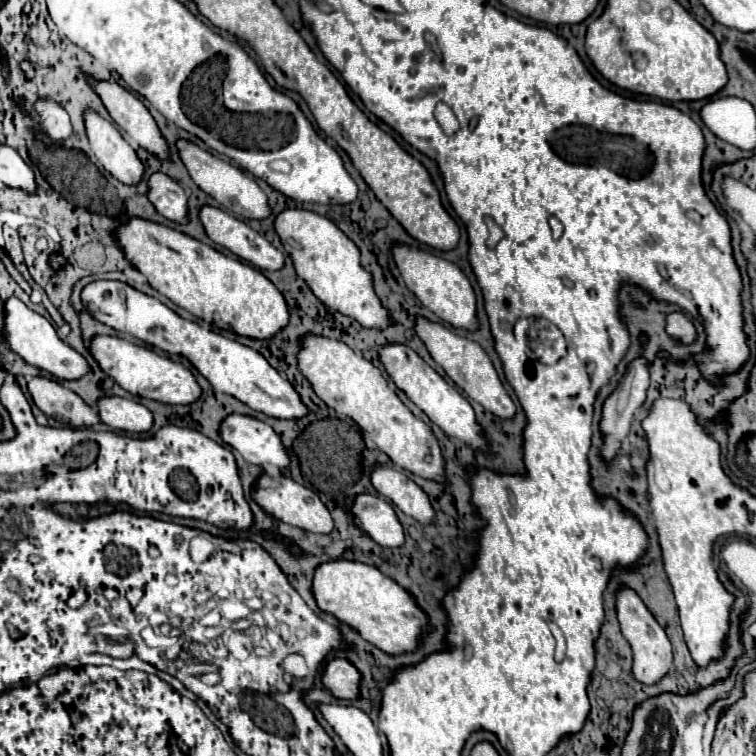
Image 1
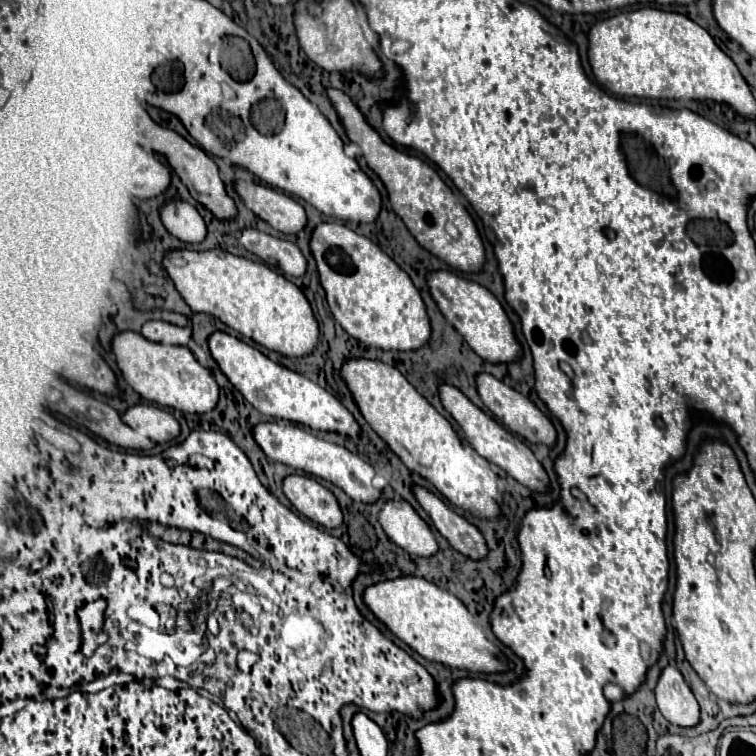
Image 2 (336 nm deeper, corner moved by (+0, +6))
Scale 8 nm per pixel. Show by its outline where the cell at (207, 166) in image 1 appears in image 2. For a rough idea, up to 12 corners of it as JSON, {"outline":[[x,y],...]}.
{"outline":[[236,181],[242,201],[282,233],[306,227],[304,207],[282,191]]}

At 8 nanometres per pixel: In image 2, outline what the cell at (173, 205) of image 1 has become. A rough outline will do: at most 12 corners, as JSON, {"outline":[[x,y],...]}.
{"outline":[[176,201],[168,233],[182,243],[202,243],[206,223],[196,207]]}

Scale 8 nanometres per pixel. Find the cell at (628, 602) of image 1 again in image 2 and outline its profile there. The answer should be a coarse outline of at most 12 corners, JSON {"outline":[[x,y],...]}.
{"outline":[[674,665],[656,703],[672,725],[700,723],[700,705]]}

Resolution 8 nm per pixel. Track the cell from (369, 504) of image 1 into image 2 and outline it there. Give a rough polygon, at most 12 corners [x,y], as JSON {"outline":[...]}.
{"outline":[[388,501],[380,525],[404,551],[430,557],[438,541],[408,501]]}

